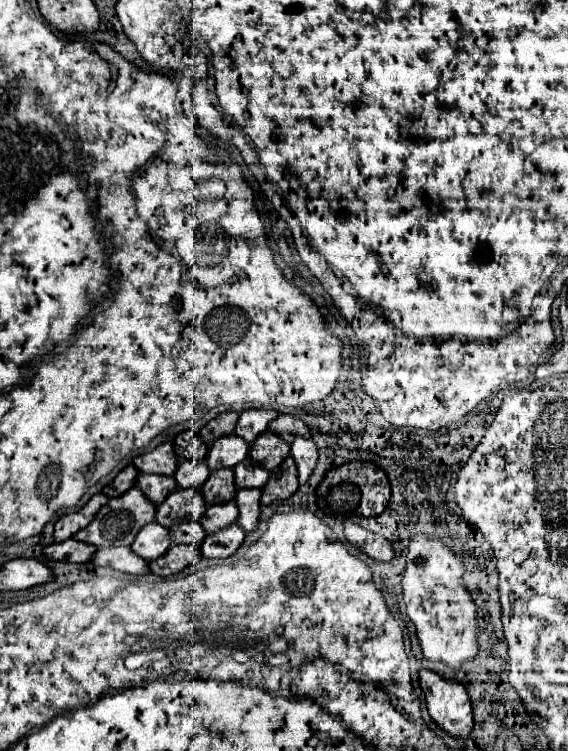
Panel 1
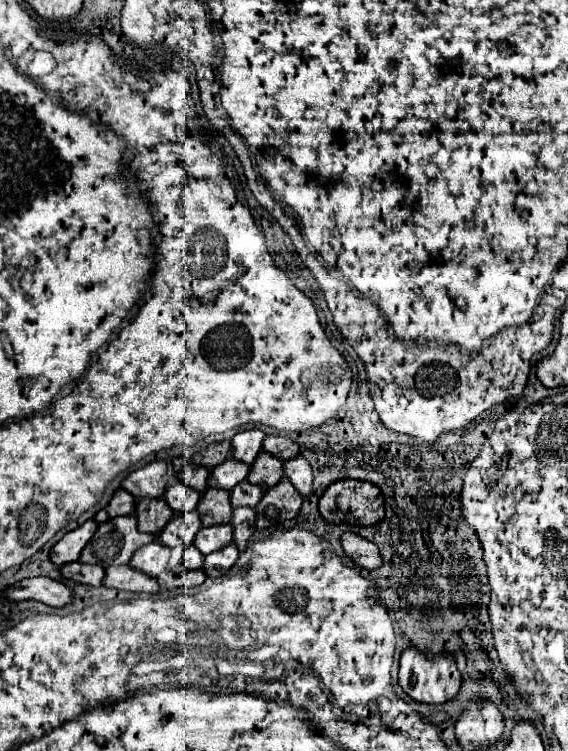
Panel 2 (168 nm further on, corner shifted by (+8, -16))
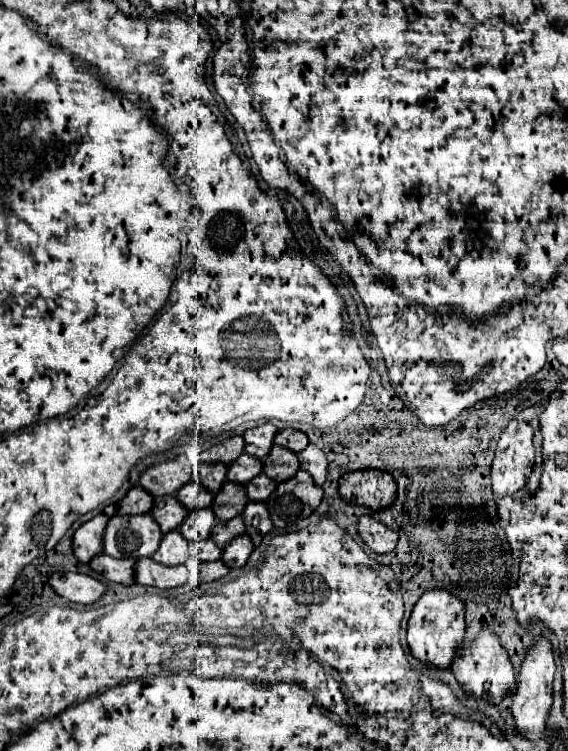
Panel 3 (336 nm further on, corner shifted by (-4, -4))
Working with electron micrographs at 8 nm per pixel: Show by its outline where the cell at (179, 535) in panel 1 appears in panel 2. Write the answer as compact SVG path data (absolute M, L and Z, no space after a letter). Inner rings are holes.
M190 544L190 548L186 548L182 564L188 570L198 570L198 568L202 568L202 562L204 562L204 556L198 552L198 548L194 548L194 544Z

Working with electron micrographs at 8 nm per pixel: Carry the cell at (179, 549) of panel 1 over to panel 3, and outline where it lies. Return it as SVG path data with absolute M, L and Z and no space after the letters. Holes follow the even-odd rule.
M214 560L214 562L206 562L202 564L202 574L200 574L200 582L214 582L220 580L222 576L226 576L228 568L224 566L222 560Z

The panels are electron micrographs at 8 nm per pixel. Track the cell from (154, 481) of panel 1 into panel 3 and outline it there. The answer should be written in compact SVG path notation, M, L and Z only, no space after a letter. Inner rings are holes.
M158 496L154 498L154 506L150 510L154 520L160 524L162 532L176 530L178 524L182 524L184 516L188 514L188 508L176 500L176 496Z

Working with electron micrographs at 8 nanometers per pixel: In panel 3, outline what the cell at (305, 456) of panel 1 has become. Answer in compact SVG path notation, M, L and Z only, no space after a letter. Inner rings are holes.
M308 444L306 450L298 452L298 460L300 460L300 468L306 470L318 486L322 486L326 480L326 468L328 468L328 460L324 452L316 444Z

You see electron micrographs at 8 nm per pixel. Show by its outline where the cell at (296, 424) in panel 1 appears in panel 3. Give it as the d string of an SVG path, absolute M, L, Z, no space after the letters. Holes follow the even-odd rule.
M286 428L286 430L280 430L274 438L274 442L278 446L284 446L284 448L290 448L292 452L302 452L306 446L308 446L308 436L300 430L294 430L294 428Z

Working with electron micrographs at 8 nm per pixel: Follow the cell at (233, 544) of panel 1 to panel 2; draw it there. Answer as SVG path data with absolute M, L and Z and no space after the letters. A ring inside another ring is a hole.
M228 544L226 548L220 548L218 552L212 552L210 556L204 556L204 572L210 578L224 576L236 562L238 548L234 544Z

